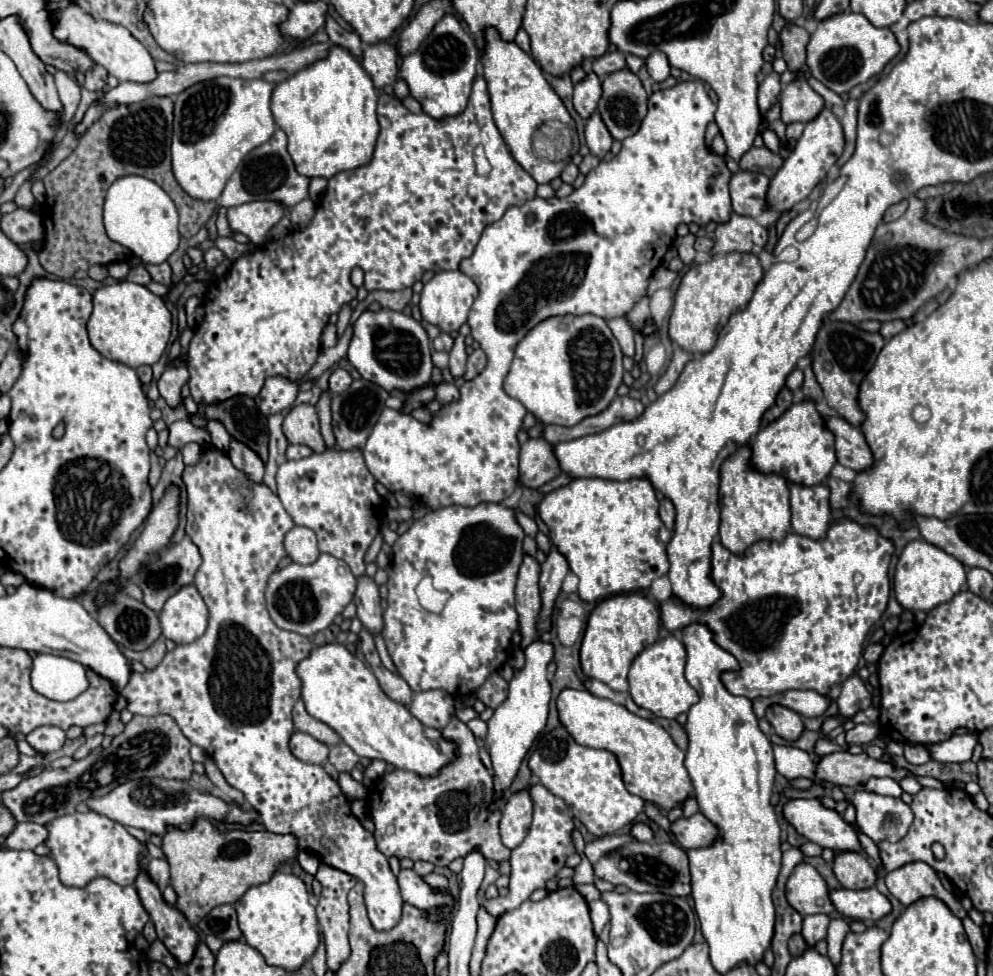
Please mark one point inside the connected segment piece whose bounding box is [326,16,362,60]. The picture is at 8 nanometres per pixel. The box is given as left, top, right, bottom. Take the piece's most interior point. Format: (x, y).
(339, 36)

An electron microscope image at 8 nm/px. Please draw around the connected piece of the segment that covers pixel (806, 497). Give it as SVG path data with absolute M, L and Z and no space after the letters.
M790 484L790 508L792 508L792 530L796 534L820 540L826 536L830 514L830 488L826 484L804 486Z

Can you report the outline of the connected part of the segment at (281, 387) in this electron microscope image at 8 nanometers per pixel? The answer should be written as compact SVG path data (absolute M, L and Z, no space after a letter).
M276 376L276 378L268 378L264 382L260 394L254 400L256 400L258 410L264 416L272 416L272 414L278 414L278 412L286 410L288 406L292 406L296 394L298 394L296 382Z

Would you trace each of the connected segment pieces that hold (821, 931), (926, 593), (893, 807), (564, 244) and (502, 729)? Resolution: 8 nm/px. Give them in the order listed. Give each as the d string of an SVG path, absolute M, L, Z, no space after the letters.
M812 914L804 918L804 928L802 928L802 936L808 942L808 946L814 946L818 940L826 938L826 930L828 930L830 918L828 914Z
M920 538L908 542L906 548L902 550L894 572L894 594L902 608L928 612L952 600L958 592L964 590L964 586L966 586L966 566L952 554L944 552L942 548Z
M856 792L852 804L856 808L856 828L874 842L898 842L912 824L912 810L900 798Z
M694 80L694 82L678 82L676 86L672 88L666 88L666 90L658 90L650 96L648 100L648 114L646 118L642 120L642 126L636 134L632 134L630 138L626 138L622 142L622 150L610 160L610 162L600 162L594 170L590 170L586 174L586 182L574 190L568 198L550 198L550 200L542 200L542 198L534 198L534 200L528 200L524 206L512 206L506 210L506 214L490 224L484 232L482 232L482 238L474 250L474 254L466 260L460 262L460 270L464 274L468 274L480 294L476 298L476 302L472 304L470 308L470 336L480 344L480 348L486 352L486 358L488 358L488 364L486 368L470 382L464 382L464 386L460 388L460 400L454 402L454 404L448 404L448 406L442 406L440 414L434 414L432 422L430 424L422 424L418 422L416 418L408 416L408 414L402 414L398 410L390 410L390 408L384 408L378 424L374 426L366 446L364 446L364 458L366 458L366 466L368 470L372 472L372 476L384 484L390 492L396 492L396 490L408 490L412 492L416 498L420 498L426 506L430 506L430 510L438 510L438 508L446 508L446 506L476 506L476 504L484 504L484 502L494 502L494 504L500 504L502 500L506 500L514 490L516 490L516 482L518 482L518 452L520 452L520 446L518 446L518 440L516 440L516 434L522 426L522 418L526 416L526 408L510 398L504 390L502 390L502 382L504 382L504 376L508 374L510 370L510 364L514 360L514 348L516 344L536 326L540 324L540 320L548 320L548 316L566 316L566 314L572 314L572 316L584 316L584 314L594 314L594 316L600 316L604 320L610 320L610 318L618 318L618 316L626 316L634 306L636 302L646 296L646 290L648 290L648 282L650 282L650 276L654 272L654 268L662 262L664 254L668 252L668 248L672 246L674 238L676 238L676 228L680 224L698 224L698 226L706 226L708 222L716 222L716 224L724 224L730 220L732 216L732 202L730 202L730 196L728 196L728 180L732 178L732 172L728 170L726 166L726 156L720 156L716 154L712 148L706 146L704 142L704 132L708 128L710 122L714 122L714 112L716 112L716 104L710 100L708 92L704 90L704 84L700 80Z
M542 638L534 640L530 646L524 648L526 654L526 666L518 670L518 674L510 680L508 698L494 710L494 716L488 720L488 734L486 742L490 748L492 758L492 770L494 770L494 802L488 806L488 810L500 810L504 802L504 794L510 790L512 780L516 778L516 772L528 754L532 742L536 736L544 730L546 718L548 718L548 704L550 704L550 682L546 678L546 668L554 658L554 646L552 642L544 642Z

